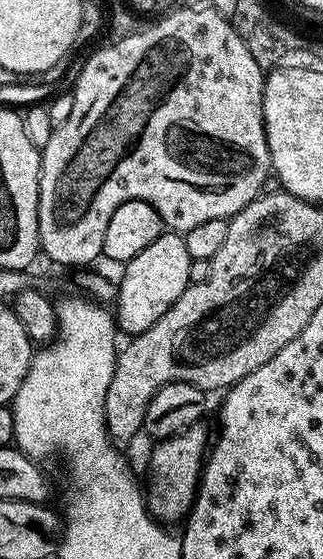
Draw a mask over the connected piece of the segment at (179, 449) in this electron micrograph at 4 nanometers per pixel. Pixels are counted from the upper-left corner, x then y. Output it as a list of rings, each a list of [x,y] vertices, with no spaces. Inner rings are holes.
[[[196,424],[174,438],[156,441],[154,445],[155,451],[151,454],[151,491],[148,489],[145,494],[147,509],[152,518],[164,524],[182,523],[190,514],[197,493],[205,451],[209,446],[207,430],[203,424]]]

